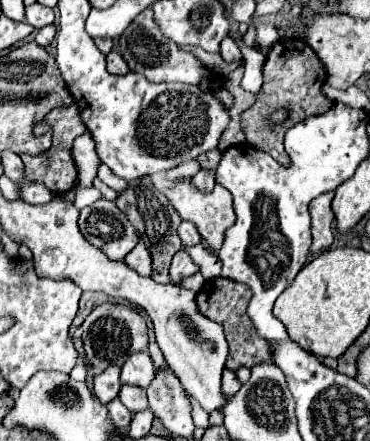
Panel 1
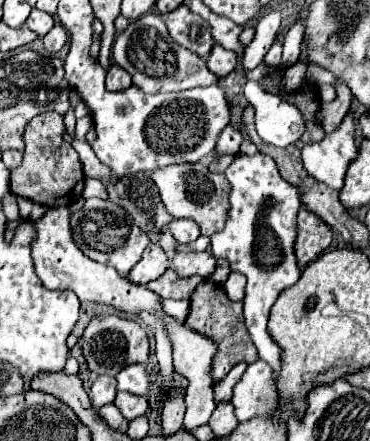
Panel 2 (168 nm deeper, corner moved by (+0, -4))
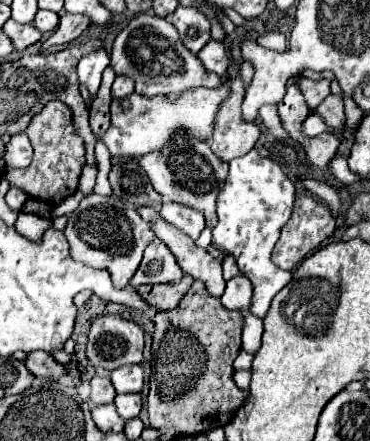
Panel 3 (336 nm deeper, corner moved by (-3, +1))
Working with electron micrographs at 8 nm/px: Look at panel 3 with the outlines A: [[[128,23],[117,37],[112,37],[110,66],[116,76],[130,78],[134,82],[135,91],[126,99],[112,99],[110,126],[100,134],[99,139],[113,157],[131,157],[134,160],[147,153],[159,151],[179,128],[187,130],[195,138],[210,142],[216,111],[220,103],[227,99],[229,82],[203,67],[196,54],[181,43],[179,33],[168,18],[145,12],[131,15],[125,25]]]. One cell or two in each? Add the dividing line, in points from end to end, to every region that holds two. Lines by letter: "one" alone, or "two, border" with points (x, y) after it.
A: two, border (223, 79), (214, 88), (197, 86), (177, 94), (157, 94), (148, 97), (135, 91)

